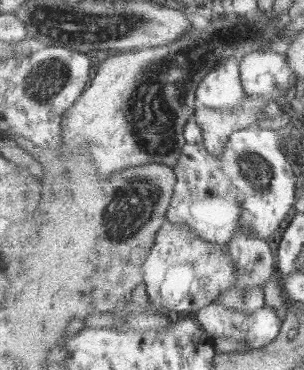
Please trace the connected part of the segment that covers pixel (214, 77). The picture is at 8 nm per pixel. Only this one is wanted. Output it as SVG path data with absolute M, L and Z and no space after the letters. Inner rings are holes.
M229 56L214 70L210 70L200 83L198 100L208 108L236 108L247 96L242 82L241 61L235 56Z

